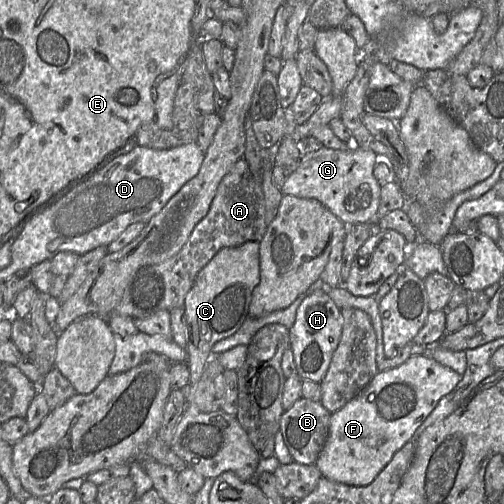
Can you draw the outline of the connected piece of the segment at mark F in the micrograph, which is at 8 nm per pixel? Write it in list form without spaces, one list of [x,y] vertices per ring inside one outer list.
[[[429,355],[412,356],[398,367],[378,372],[356,397],[331,414],[329,434],[315,464],[322,476],[349,486],[371,484],[394,454],[412,439],[439,400],[449,394],[462,377]]]

